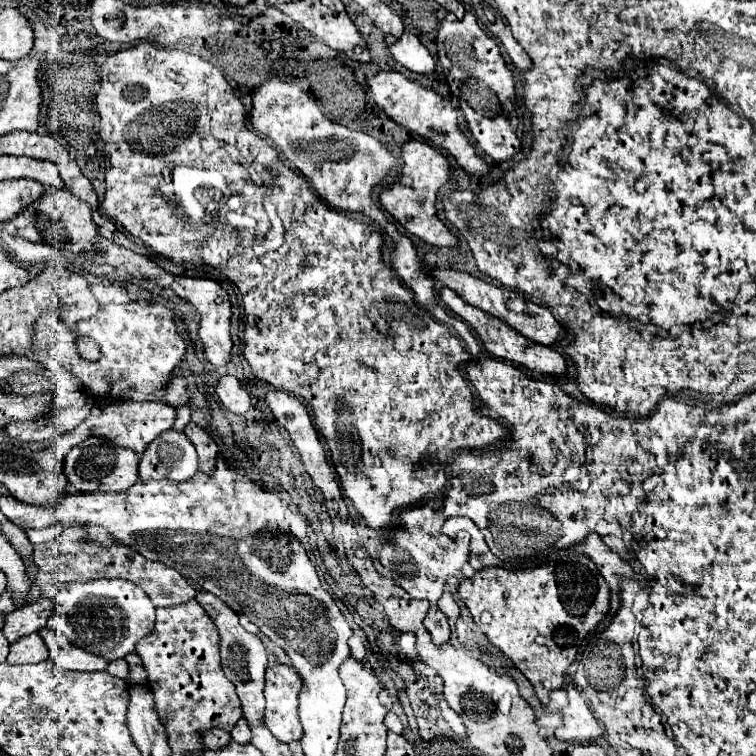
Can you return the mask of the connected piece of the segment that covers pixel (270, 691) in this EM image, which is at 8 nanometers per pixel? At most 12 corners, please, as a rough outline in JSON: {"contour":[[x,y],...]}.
{"contour":[[290,665],[266,669],[264,723],[282,743],[302,737]]}

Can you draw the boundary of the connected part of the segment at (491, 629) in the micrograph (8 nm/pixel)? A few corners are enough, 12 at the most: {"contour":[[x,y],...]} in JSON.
{"contour":[[588,555],[458,589],[544,705],[612,595]]}

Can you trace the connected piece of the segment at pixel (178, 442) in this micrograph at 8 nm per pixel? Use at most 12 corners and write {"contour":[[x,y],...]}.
{"contour":[[162,433],[140,457],[140,479],[184,483],[198,471],[184,433]]}

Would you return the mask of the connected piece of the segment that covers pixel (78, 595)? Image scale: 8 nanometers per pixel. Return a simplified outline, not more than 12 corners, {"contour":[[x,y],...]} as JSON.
{"contour":[[124,579],[70,583],[52,631],[106,661],[154,629],[156,607]]}

